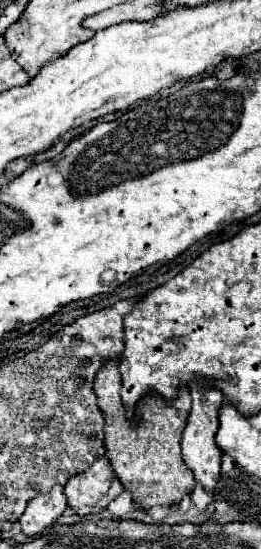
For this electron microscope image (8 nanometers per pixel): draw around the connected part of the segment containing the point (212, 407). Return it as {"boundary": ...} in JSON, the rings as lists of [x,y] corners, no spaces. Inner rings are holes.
{"boundary":[[[192,386],[192,410],[188,416],[186,430],[182,434],[182,458],[188,470],[194,472],[194,478],[198,484],[204,486],[204,490],[214,496],[214,488],[220,476],[220,462],[222,462],[222,450],[214,444],[214,434],[218,430],[218,410],[224,402],[220,390],[214,388],[202,388],[202,386]]]}

